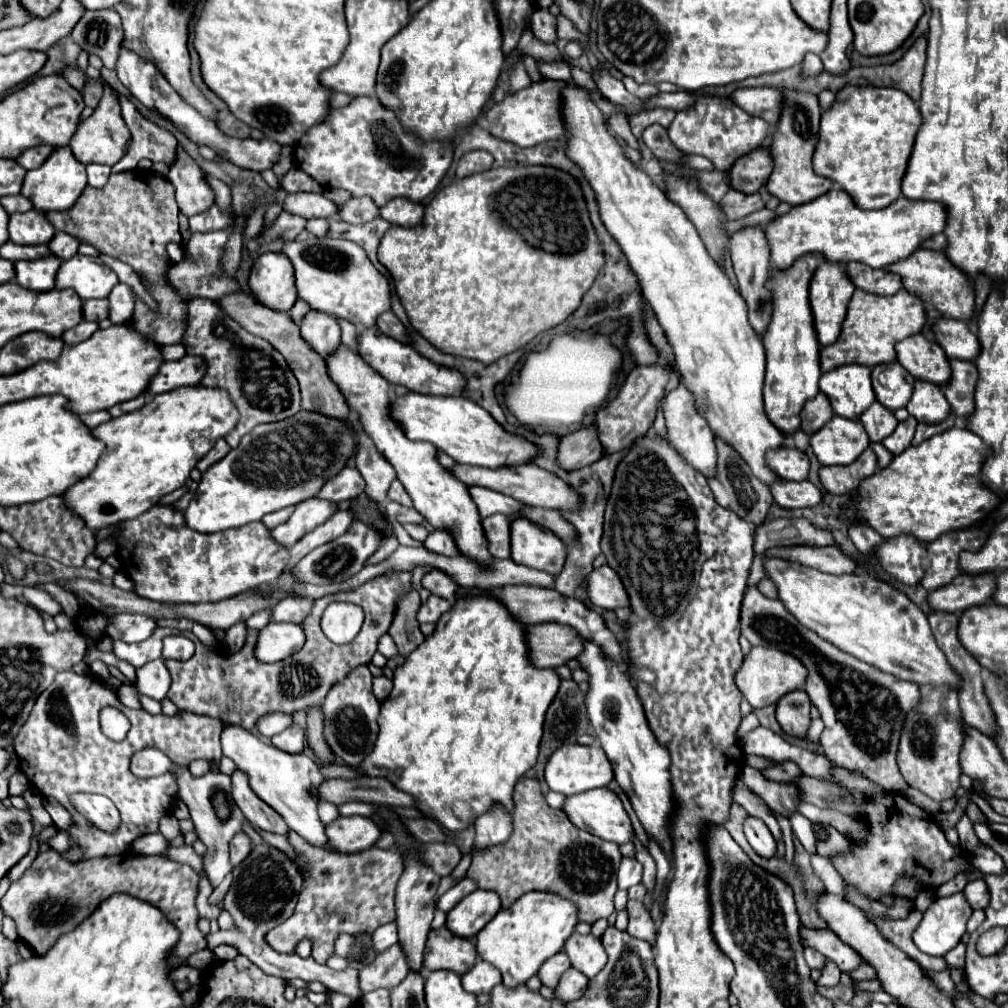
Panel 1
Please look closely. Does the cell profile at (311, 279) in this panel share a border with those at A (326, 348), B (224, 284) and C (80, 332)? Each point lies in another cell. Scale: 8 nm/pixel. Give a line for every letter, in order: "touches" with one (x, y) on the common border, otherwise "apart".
A: touches (324, 312)
B: apart
C: apart

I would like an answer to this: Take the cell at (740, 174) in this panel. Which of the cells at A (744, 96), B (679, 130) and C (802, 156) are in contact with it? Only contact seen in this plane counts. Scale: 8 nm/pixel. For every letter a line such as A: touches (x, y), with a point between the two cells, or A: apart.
A: apart
B: touches (742, 156)
C: touches (772, 167)

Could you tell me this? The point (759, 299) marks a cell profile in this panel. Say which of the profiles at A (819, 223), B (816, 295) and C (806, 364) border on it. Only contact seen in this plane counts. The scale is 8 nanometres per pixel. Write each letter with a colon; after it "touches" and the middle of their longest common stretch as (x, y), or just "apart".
A: touches (768, 246)
B: apart
C: touches (771, 301)

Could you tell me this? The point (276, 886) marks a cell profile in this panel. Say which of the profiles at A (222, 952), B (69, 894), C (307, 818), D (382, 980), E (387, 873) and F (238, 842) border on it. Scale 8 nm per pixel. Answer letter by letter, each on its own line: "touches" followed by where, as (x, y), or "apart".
A: touches (227, 944)
B: touches (206, 942)
C: apart
D: touches (358, 982)
E: touches (301, 884)
F: touches (246, 856)

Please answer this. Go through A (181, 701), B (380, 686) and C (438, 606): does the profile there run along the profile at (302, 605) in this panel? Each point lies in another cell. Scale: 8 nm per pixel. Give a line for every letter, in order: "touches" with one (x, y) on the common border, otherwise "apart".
A: touches (309, 612)
B: apart
C: apart

